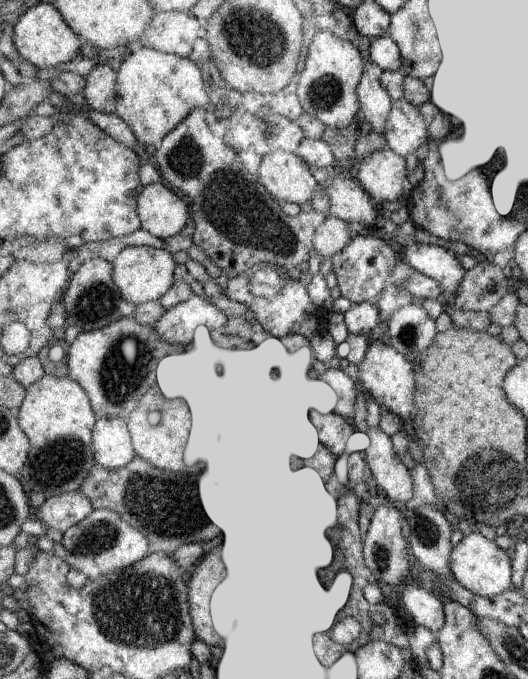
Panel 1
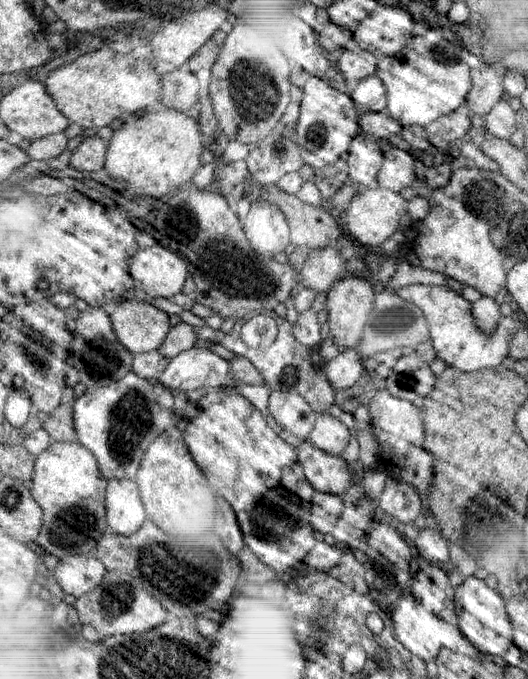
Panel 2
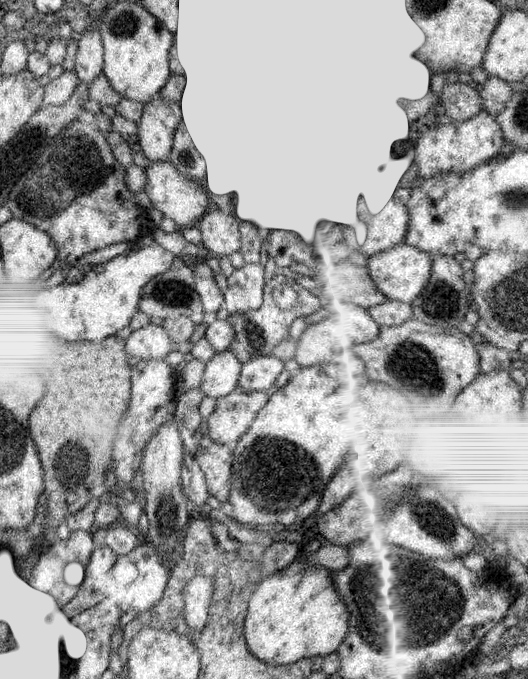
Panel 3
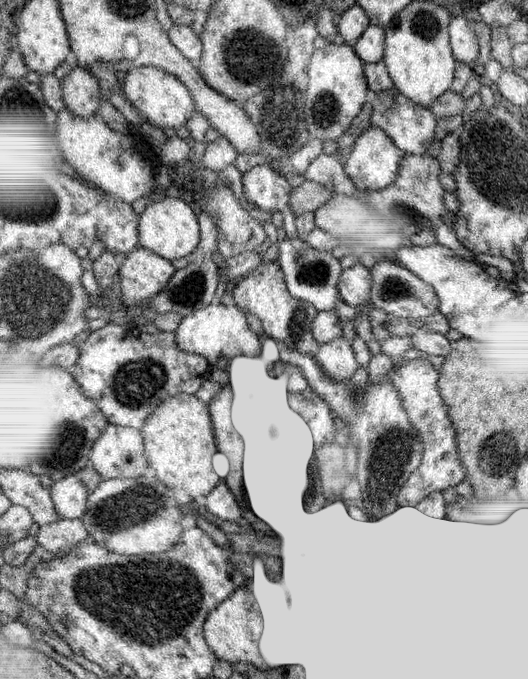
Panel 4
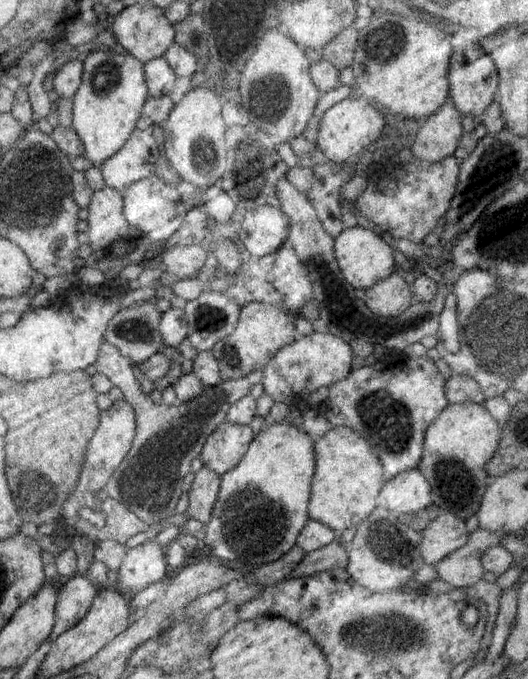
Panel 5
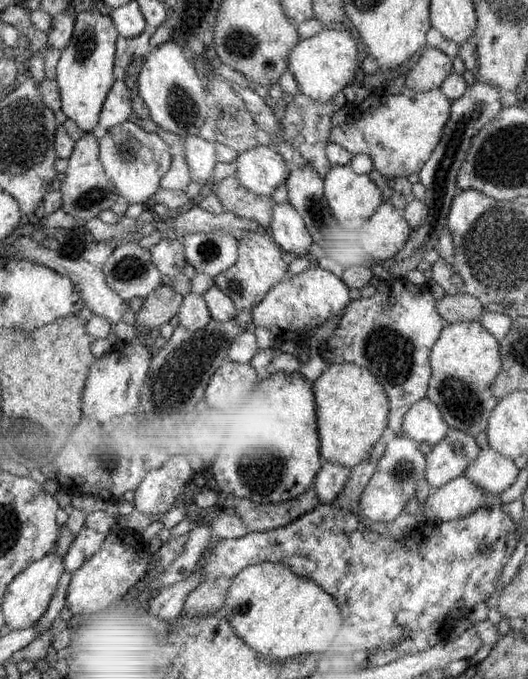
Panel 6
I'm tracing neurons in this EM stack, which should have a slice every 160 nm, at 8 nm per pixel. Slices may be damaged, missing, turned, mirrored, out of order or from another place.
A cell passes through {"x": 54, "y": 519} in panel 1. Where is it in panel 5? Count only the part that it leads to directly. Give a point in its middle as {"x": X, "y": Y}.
{"x": 447, "y": 533}

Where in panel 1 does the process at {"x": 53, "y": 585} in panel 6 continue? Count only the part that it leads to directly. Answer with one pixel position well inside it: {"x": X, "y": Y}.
{"x": 476, "y": 563}

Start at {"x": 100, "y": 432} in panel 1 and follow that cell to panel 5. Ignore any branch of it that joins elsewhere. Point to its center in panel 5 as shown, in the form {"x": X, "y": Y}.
{"x": 408, "y": 494}

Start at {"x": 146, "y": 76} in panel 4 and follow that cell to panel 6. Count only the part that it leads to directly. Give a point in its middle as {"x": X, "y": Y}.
{"x": 327, "y": 63}

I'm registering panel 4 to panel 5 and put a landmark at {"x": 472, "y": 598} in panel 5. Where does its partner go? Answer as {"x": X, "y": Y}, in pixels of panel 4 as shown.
{"x": 43, "y": 549}

